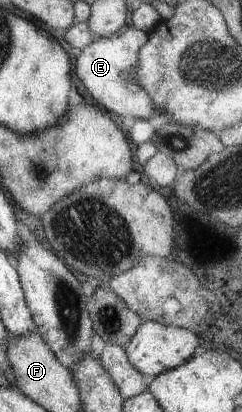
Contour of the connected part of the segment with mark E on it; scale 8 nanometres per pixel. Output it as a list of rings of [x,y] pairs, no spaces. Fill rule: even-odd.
[[[126,26],[120,30],[117,34],[113,34],[104,38],[95,38],[91,43],[88,43],[85,47],[80,49],[81,53],[75,59],[75,73],[79,78],[79,81],[83,83],[85,89],[87,89],[89,95],[100,103],[111,113],[120,115],[121,117],[133,117],[148,119],[153,113],[159,111],[154,107],[149,96],[145,91],[141,89],[134,81],[129,77],[123,77],[122,74],[129,74],[133,71],[136,62],[138,61],[139,48],[145,43],[147,33],[143,30],[134,28],[133,26]]]

